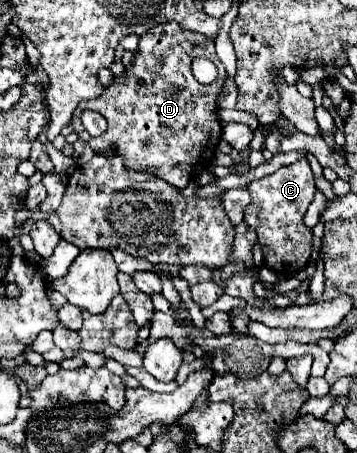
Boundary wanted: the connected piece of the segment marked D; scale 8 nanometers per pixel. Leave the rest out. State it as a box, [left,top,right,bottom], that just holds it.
[71,23,227,189]

